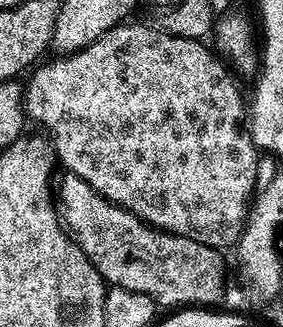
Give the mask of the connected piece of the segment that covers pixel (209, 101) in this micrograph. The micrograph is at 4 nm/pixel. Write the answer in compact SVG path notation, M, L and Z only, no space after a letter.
M131 25L114 26L109 32L105 32L105 36L101 36L84 50L56 57L54 59L56 62L51 62L48 66L40 65L30 75L32 78L25 82L26 117L43 126L39 128L49 139L51 147L55 149L58 165L62 169L64 166L67 174L75 174L81 180L85 180L85 184L92 186L101 197L109 199L114 206L121 207L124 212L135 215L157 230L191 238L195 242L200 242L202 246L234 247L247 220L255 194L255 181L261 167L260 151L245 129L245 98L239 95L239 90L235 87L236 79L232 71L220 61L210 45L197 39L177 38L159 28L154 30L151 26Z

